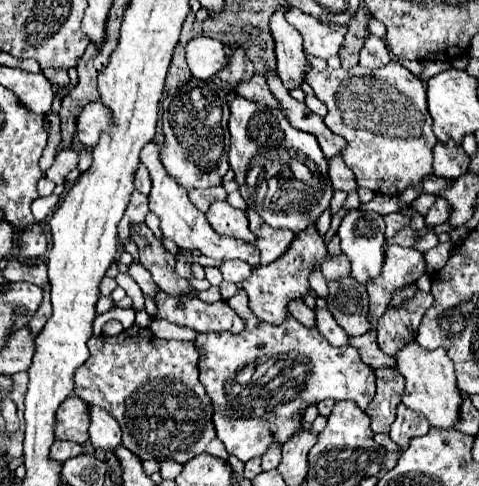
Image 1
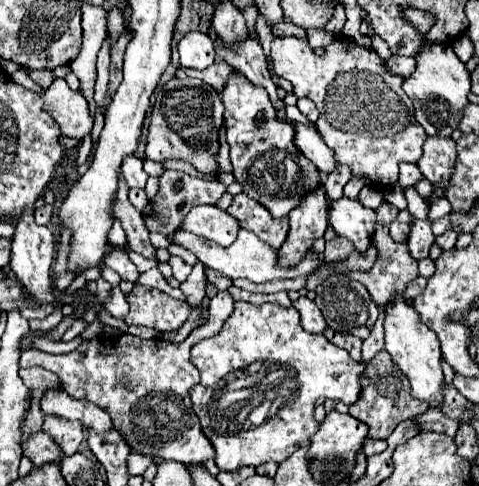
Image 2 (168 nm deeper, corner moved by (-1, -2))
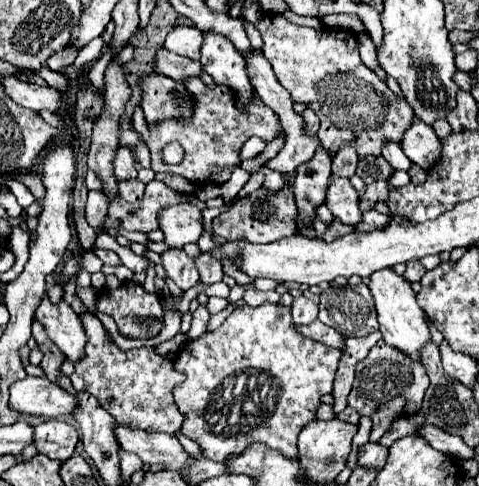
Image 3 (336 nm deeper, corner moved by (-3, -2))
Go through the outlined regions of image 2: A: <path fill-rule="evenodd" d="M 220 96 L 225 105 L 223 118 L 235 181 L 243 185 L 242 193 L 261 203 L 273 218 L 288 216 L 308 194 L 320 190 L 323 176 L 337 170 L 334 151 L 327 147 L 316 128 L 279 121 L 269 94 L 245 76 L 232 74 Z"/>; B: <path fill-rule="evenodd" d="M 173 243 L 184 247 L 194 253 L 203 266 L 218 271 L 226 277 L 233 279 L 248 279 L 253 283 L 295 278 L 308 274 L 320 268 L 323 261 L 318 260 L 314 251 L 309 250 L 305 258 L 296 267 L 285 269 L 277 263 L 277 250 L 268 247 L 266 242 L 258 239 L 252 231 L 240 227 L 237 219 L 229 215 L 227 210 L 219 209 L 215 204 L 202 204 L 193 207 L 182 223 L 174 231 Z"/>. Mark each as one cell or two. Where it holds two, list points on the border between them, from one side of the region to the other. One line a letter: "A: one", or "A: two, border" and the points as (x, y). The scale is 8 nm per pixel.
A: two, border (292, 122), (296, 146), (323, 175)
B: two, border (180, 226), (182, 225), (191, 232), (201, 234), (222, 246), (231, 244), (241, 227)

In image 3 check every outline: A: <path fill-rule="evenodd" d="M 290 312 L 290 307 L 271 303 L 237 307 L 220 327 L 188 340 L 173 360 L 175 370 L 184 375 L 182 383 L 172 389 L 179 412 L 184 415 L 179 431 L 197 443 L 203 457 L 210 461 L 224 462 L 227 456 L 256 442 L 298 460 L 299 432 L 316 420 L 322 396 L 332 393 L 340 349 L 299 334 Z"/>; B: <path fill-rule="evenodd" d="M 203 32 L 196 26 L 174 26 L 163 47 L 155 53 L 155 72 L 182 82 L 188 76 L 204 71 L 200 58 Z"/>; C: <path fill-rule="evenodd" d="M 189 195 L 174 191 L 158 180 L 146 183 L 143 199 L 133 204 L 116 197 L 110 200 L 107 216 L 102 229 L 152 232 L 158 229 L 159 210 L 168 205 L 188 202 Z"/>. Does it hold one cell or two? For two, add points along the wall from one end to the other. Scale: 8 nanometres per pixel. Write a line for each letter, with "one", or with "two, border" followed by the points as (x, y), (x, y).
A: one
B: two, border (162, 47), (180, 54), (197, 60)
C: one

